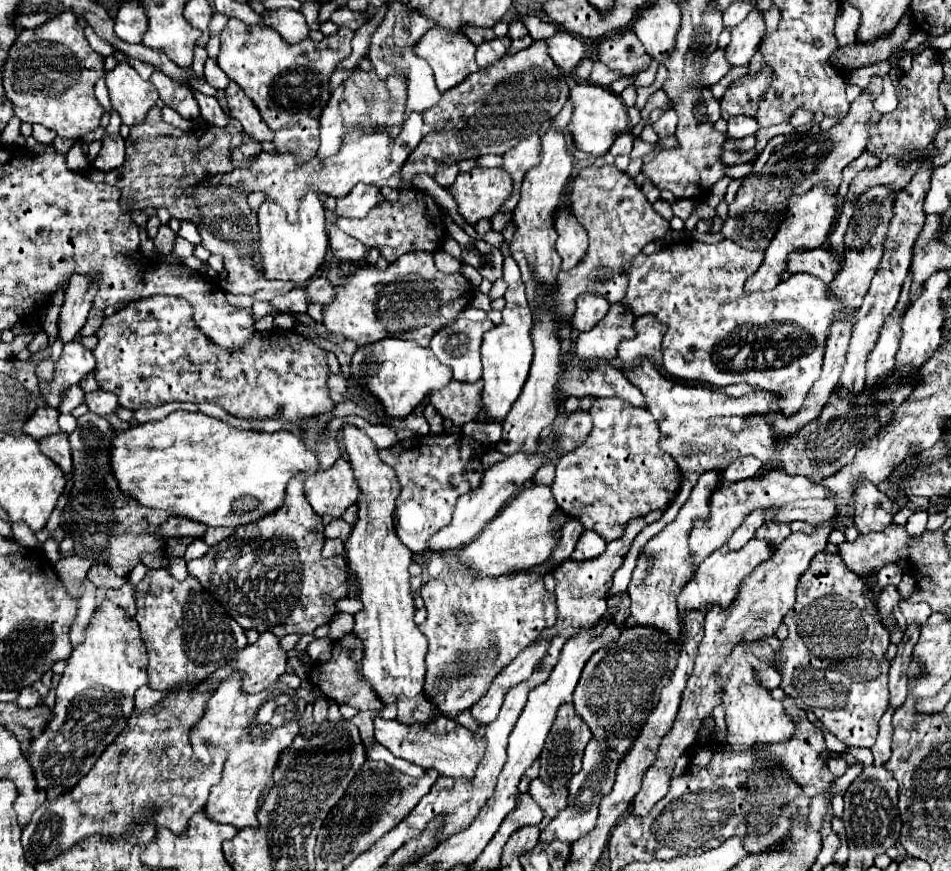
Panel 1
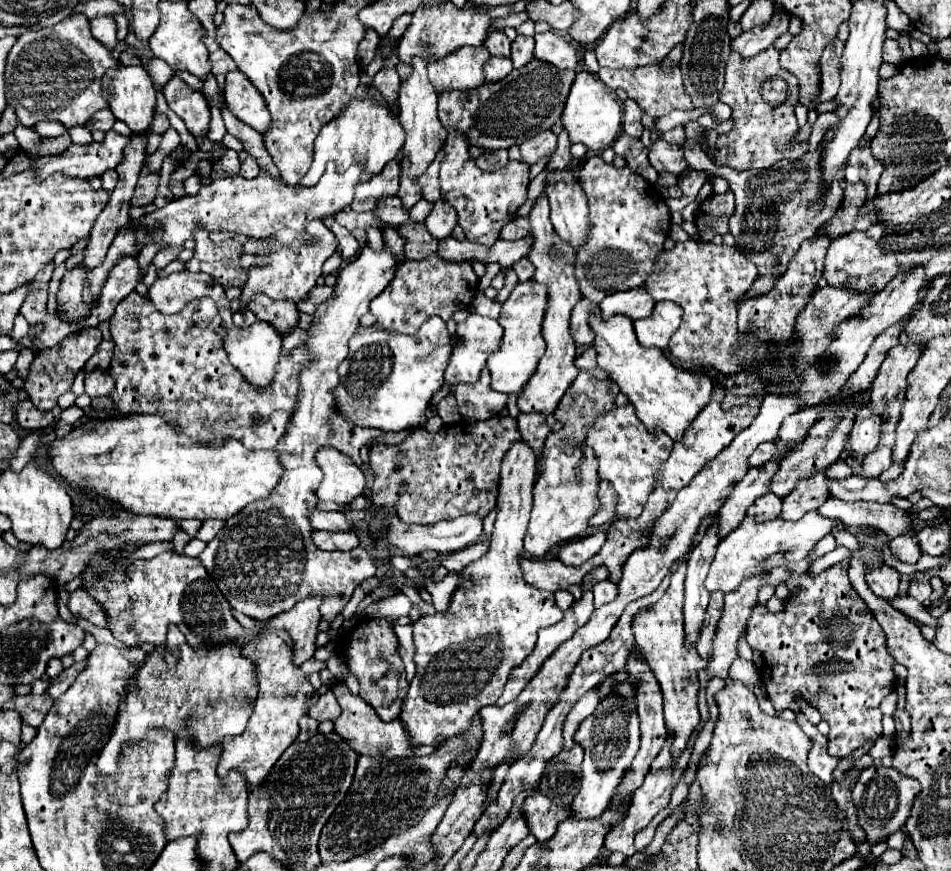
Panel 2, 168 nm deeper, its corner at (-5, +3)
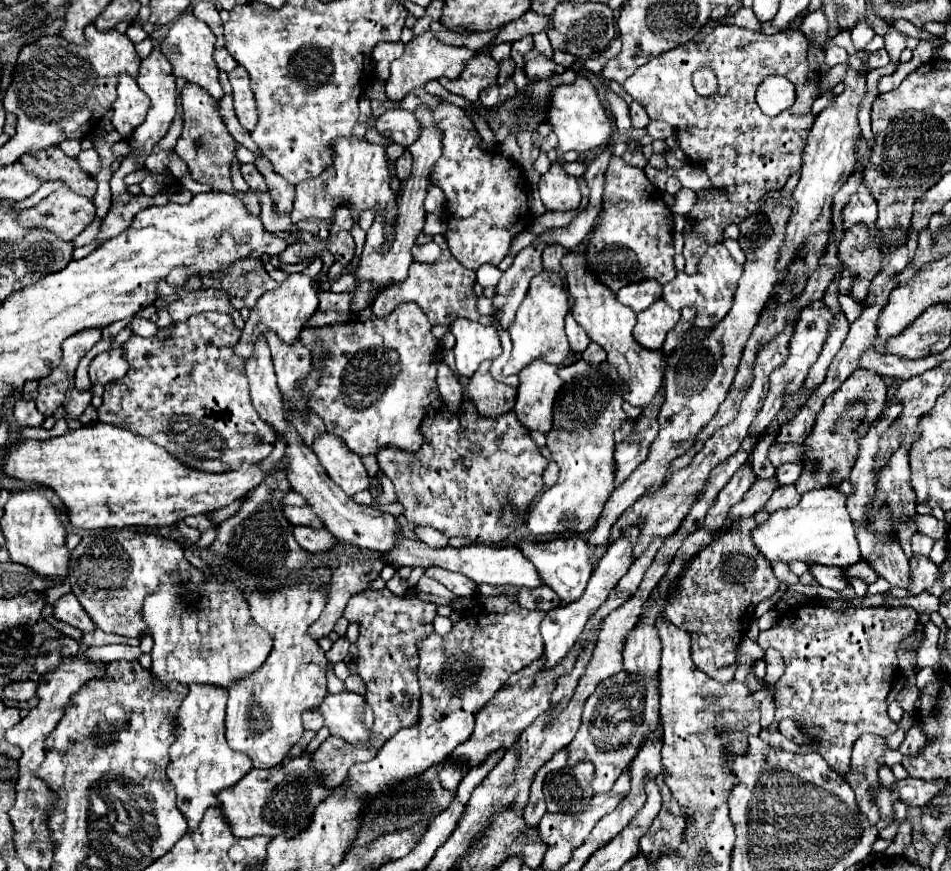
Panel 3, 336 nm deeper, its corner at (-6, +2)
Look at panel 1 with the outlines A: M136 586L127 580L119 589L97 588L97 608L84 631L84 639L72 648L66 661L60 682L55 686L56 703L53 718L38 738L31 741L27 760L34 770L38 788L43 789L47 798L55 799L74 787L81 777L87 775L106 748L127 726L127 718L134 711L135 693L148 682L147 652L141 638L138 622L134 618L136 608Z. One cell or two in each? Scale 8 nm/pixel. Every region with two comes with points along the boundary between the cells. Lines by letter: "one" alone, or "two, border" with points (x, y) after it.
A: two, border (98, 606), (105, 598), (133, 616)

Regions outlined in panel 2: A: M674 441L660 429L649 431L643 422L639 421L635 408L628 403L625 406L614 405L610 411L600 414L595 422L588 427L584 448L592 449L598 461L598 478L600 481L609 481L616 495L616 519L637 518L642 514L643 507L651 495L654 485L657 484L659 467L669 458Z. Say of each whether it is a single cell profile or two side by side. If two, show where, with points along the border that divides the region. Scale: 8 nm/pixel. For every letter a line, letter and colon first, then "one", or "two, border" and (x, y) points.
A: one

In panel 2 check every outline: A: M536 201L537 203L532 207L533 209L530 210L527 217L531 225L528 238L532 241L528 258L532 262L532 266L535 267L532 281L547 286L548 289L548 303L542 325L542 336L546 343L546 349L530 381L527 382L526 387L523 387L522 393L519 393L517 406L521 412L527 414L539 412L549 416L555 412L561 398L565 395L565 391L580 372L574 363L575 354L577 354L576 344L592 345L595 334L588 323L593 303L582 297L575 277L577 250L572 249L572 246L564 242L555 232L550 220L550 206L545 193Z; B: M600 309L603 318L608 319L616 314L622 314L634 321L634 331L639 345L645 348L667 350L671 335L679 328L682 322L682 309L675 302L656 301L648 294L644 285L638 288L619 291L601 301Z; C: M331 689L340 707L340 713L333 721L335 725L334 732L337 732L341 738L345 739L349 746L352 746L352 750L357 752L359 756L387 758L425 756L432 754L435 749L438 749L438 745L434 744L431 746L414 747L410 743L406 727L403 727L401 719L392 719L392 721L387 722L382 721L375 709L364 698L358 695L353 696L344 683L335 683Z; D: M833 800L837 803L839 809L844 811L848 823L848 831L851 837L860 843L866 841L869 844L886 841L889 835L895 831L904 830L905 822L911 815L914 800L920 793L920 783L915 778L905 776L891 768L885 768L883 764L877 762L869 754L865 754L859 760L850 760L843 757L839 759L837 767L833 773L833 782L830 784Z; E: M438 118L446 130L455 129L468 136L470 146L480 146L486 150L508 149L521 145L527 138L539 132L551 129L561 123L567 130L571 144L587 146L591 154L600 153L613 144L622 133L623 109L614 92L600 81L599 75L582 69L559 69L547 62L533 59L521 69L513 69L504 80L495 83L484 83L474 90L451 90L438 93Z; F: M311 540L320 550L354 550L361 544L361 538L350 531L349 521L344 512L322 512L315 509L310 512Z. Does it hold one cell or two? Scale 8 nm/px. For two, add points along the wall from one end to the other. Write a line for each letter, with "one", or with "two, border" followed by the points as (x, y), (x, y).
A: two, border (582, 297), (574, 305), (569, 315), (570, 335), (576, 343)
B: two, border (656, 301), (652, 307), (652, 312), (648, 316), (634, 321)
C: one
D: two, border (874, 764), (858, 777), (851, 791), (856, 817), (866, 840)
E: two, border (577, 70), (560, 114), (560, 122)
F: two, border (313, 530), (331, 531), (349, 531)

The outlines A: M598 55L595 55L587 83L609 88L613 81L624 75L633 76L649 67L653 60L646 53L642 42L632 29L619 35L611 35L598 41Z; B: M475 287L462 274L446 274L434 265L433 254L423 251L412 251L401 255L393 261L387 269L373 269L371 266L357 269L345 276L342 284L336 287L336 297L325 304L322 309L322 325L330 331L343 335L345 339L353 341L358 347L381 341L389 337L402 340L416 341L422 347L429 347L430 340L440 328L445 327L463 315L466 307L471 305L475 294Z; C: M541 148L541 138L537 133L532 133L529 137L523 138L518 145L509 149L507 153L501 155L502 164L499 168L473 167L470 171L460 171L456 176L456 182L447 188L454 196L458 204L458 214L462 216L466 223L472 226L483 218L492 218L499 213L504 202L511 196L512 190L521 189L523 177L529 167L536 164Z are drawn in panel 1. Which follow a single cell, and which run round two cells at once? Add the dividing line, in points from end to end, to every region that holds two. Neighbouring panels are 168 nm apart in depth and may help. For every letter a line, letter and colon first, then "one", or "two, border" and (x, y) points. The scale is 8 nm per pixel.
A: two, border (595, 58), (601, 60), (622, 76)
B: one
C: two, border (498, 168), (502, 168), (509, 175), (513, 189)

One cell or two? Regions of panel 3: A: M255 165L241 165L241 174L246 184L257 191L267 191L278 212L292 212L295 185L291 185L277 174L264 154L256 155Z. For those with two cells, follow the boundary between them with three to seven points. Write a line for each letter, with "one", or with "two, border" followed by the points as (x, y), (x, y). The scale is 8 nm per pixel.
A: two, border (254, 166), (263, 177), (267, 190)

